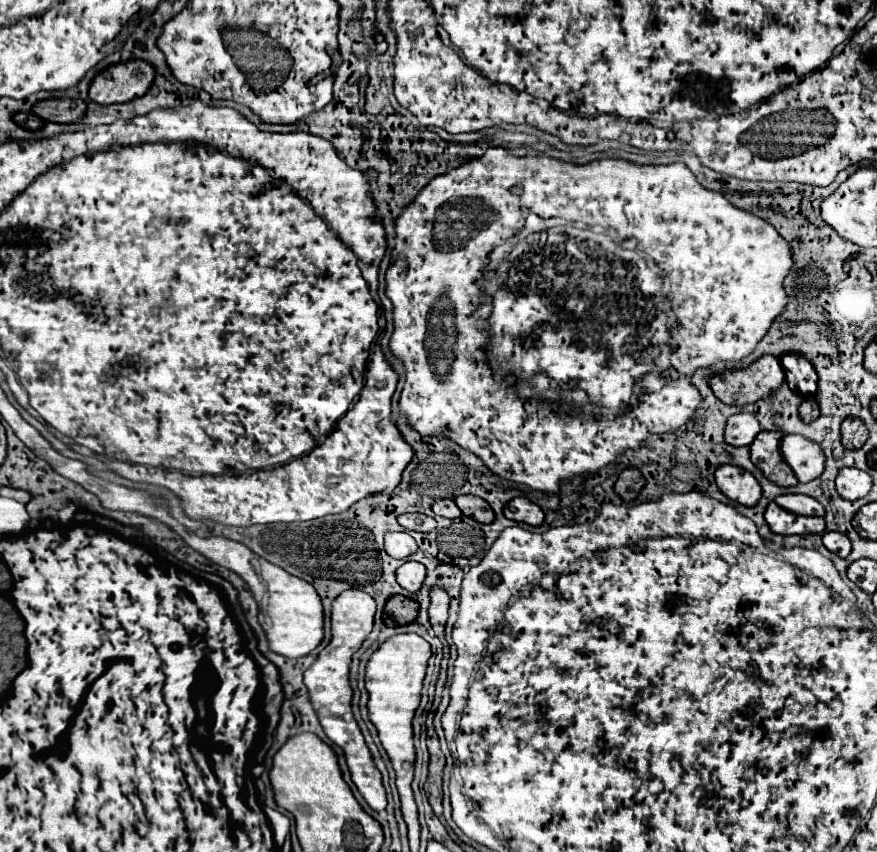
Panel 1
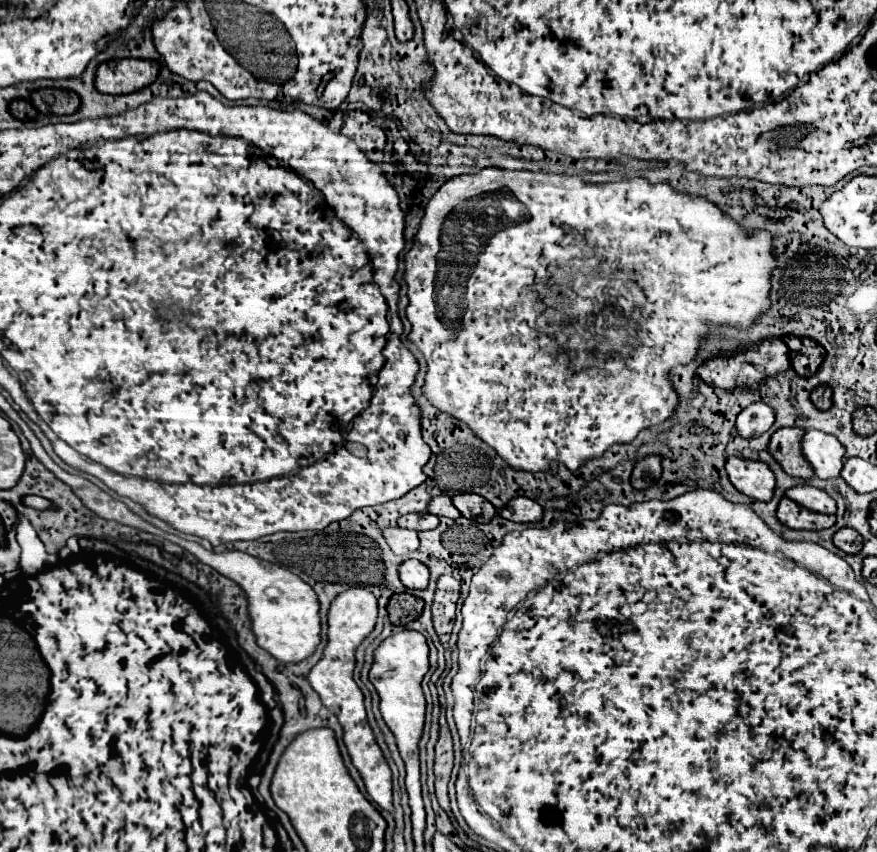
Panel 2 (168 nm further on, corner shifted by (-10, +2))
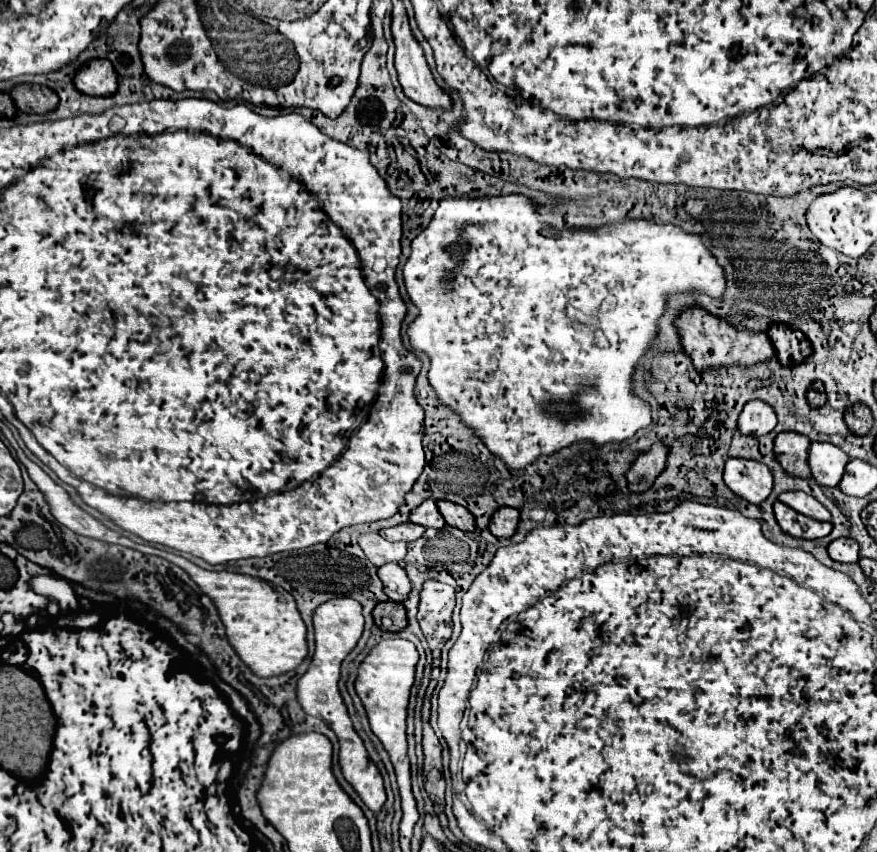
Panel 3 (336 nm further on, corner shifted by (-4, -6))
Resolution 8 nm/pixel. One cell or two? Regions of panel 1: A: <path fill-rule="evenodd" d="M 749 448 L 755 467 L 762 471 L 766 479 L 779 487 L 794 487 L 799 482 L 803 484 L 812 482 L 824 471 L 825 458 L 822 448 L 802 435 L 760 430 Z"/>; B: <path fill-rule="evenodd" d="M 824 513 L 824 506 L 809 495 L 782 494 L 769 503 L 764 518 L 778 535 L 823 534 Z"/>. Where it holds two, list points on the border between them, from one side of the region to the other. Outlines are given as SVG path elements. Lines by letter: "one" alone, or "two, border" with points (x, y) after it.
A: two, border (785, 434), (779, 440), (779, 450), (783, 460), (799, 481)
B: two, border (773, 502), (791, 512), (822, 517)

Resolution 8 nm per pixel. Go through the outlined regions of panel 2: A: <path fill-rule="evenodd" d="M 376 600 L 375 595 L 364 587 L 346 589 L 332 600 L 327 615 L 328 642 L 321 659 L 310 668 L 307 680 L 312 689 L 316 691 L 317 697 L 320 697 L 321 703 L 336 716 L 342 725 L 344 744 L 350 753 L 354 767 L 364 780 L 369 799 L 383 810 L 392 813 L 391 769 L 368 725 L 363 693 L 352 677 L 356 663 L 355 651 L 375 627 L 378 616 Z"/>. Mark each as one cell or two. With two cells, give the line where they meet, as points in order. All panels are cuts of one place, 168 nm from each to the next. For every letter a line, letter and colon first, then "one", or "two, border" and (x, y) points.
A: one

